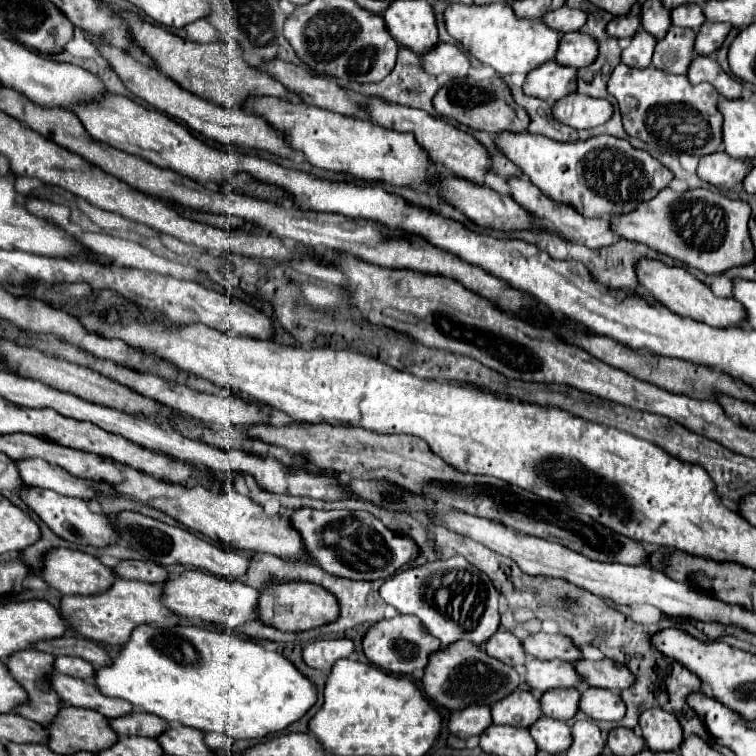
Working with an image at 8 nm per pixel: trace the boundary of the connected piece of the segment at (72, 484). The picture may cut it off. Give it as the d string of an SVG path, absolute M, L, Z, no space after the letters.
M39 458L15 460L15 466L19 470L21 480L29 486L49 488L49 490L55 490L59 494L83 498L83 500L91 500L101 490L93 482L75 478L75 476L67 474L65 470L61 470L59 466L47 464L45 460L39 460Z

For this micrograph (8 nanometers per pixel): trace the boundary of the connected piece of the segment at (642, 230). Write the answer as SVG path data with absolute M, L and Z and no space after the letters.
M663 188L661 192L657 192L655 198L641 202L633 212L611 214L609 226L617 236L643 242L649 248L653 248L661 254L667 254L675 260L681 260L683 264L687 264L691 268L697 268L705 274L721 274L727 268L733 268L739 264L749 264L749 260L753 260L753 242L749 238L749 228L747 228L749 216L751 216L751 206L747 202L731 200L709 188L695 188L695 190L685 190L685 192L675 192L671 188Z

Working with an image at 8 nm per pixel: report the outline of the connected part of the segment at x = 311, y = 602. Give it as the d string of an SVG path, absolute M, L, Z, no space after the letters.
M275 578L269 586L265 586L259 592L257 618L263 624L269 624L283 632L303 632L303 630L327 624L327 620L335 620L337 618L337 598L325 588L311 584L311 582L301 582L301 580L285 582L285 580Z

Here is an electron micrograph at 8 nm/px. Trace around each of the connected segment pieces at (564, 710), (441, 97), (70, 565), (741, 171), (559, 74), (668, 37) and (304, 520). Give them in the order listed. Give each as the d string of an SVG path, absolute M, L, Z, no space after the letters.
M553 688L541 694L541 712L543 716L557 718L557 720L569 720L577 712L577 688Z
M493 76L489 80L479 80L473 82L471 78L457 78L451 80L449 84L441 86L433 98L433 106L441 116L455 118L457 122L475 128L475 130L485 130L485 132L501 132L501 130L511 130L511 132L523 132L527 130L529 116L527 112L513 102L509 96L509 88L503 82L501 76Z
M51 548L41 558L43 580L61 594L97 594L109 588L115 574L95 556L71 548Z
M713 152L713 154L701 156L697 164L697 176L719 190L731 190L737 184L741 184L749 168L751 166L747 160L725 156L725 152Z
M553 60L543 62L541 66L533 68L523 84L523 92L533 98L541 100L559 100L571 92L575 92L575 72L573 68L559 66Z
M671 26L655 46L653 66L667 74L685 74L693 58L693 36L695 32L691 28Z
M297 508L291 514L291 526L301 534L309 560L331 576L351 580L385 580L405 562L417 556L417 546L407 536L393 534L373 514L365 510L315 510Z

